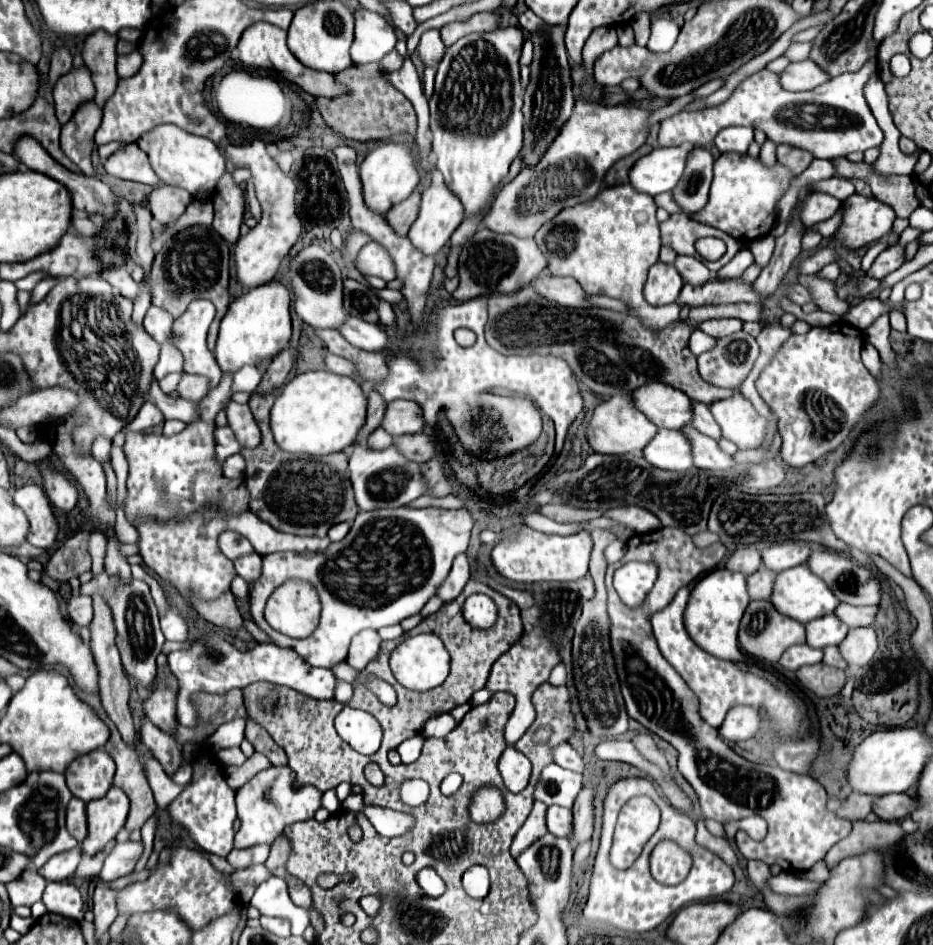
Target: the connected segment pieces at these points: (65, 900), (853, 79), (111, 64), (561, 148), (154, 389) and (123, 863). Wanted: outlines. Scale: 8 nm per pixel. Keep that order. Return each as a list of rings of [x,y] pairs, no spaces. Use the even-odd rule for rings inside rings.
[[[48,882],[42,901],[49,913],[63,915],[63,917],[69,917],[75,921],[83,919],[81,893],[79,893],[79,889],[75,889],[75,885],[72,883]]]
[[[866,62],[855,73],[843,73],[817,89],[793,93],[779,85],[777,73],[761,69],[741,81],[725,103],[695,113],[681,111],[661,121],[659,147],[675,147],[681,143],[707,147],[713,143],[721,129],[729,125],[749,125],[763,129],[765,135],[775,143],[789,143],[807,149],[817,159],[837,159],[853,151],[867,151],[869,147],[877,147],[883,143],[883,131],[879,129],[863,95],[865,83],[876,70],[875,63]]]
[[[97,31],[91,37],[85,39],[83,45],[83,61],[87,65],[87,69],[91,71],[97,95],[95,95],[95,103],[97,107],[103,107],[105,101],[115,93],[119,75],[115,71],[115,43],[117,37]]]
[[[577,99],[573,115],[563,125],[559,137],[551,143],[551,149],[547,149],[539,165],[523,169],[499,191],[481,225],[495,233],[533,237],[539,227],[553,219],[563,207],[593,199],[603,189],[605,173],[611,169],[611,165],[635,153],[647,141],[649,117],[651,113],[639,107],[597,107],[591,105],[591,101]]]
[[[151,381],[151,389],[147,399],[155,401],[157,407],[163,411],[165,419],[179,419],[183,423],[191,423],[199,419],[199,405],[197,401],[187,401],[187,399],[167,399],[167,395],[159,389],[157,381]]]
[[[133,841],[117,843],[113,847],[113,851],[105,857],[99,879],[101,881],[115,881],[123,875],[129,875],[135,869],[135,863],[139,861],[141,853],[143,853],[141,843],[133,843]]]

